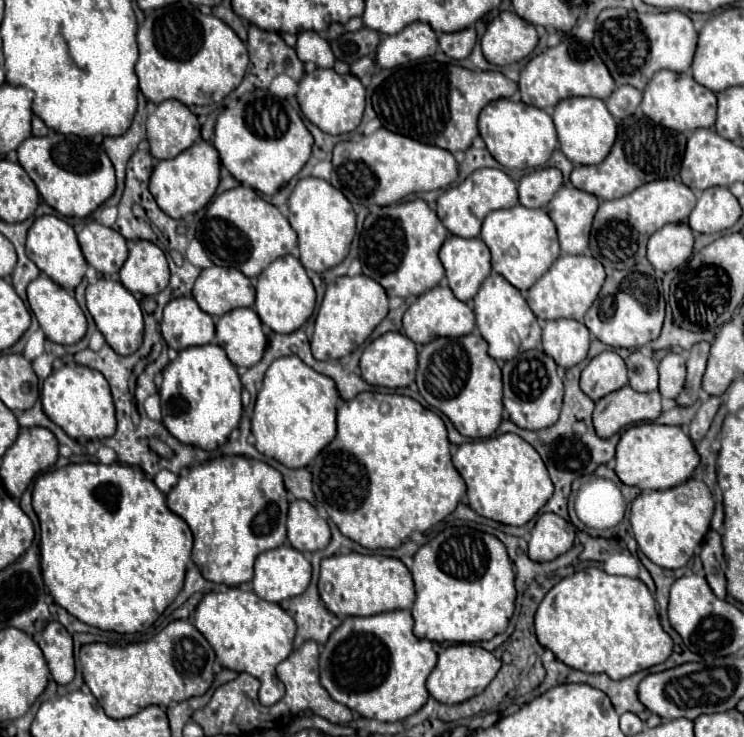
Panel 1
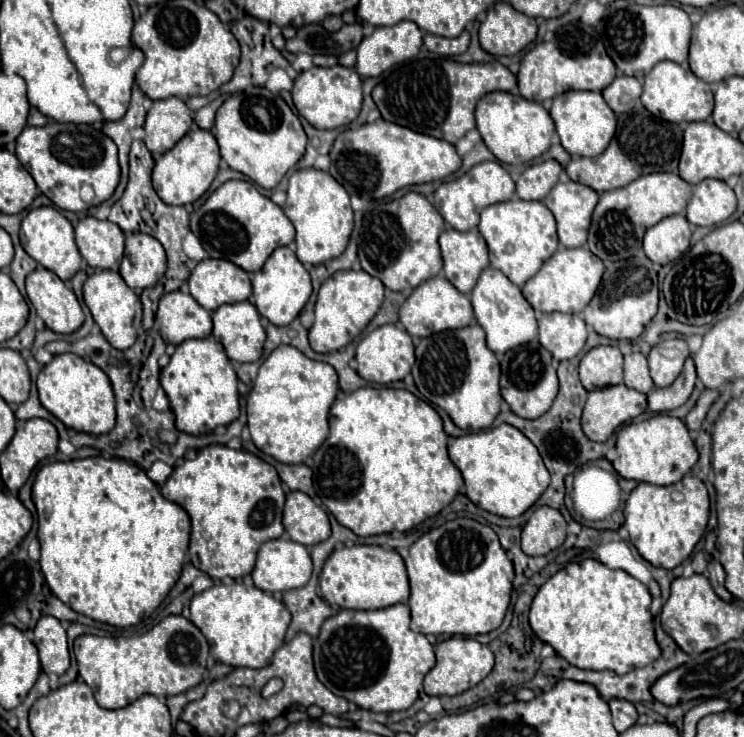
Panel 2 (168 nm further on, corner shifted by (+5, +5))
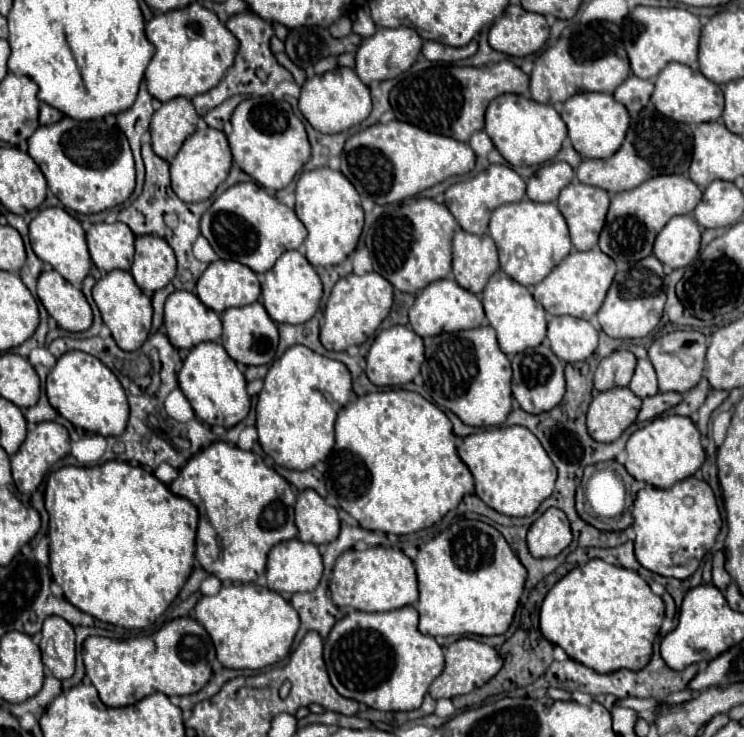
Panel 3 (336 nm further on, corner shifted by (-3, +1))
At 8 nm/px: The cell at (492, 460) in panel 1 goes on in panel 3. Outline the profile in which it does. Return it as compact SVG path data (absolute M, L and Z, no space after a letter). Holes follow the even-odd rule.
M524 426L490 428L470 434L462 440L458 456L476 480L476 496L504 516L522 518L534 514L554 490L556 466L538 438Z

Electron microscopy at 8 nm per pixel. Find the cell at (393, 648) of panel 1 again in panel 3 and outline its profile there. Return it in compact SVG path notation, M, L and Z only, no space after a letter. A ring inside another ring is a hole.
M414 606L374 614L348 612L324 640L324 662L338 694L384 712L420 708L428 686L444 670L442 648L432 636L420 634Z

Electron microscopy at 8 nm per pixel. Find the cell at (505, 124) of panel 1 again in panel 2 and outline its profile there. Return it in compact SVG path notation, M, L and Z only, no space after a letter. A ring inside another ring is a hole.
M490 92L478 102L476 128L488 150L504 164L524 164L542 156L554 134L554 122L542 104L510 92Z

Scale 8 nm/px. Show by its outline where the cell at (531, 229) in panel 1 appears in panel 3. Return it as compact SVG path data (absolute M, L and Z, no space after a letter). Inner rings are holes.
M522 200L514 204L504 204L492 212L490 236L494 238L500 254L500 268L520 282L522 286L534 286L544 280L556 264L560 264L572 250L568 226L556 204L540 204L532 200Z

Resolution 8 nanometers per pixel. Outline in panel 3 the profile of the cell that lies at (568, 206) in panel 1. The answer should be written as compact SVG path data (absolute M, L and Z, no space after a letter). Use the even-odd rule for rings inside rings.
M572 182L560 192L556 204L570 228L572 246L576 250L592 250L606 220L608 194L596 186Z

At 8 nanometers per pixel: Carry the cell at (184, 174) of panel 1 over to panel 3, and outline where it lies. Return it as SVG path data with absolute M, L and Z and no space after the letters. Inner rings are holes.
M214 128L196 130L180 148L176 158L170 164L170 182L176 196L184 202L204 202L208 200L220 182L228 176L232 166L232 154L226 140L226 134Z

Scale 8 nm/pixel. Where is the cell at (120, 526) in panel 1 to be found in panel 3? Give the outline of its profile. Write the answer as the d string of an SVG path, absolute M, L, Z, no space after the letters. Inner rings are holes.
M117 460L98 466L64 466L49 474L44 496L50 519L50 572L64 590L64 598L82 612L114 626L146 628L154 624L176 600L192 572L196 506L174 496L166 484L144 468Z

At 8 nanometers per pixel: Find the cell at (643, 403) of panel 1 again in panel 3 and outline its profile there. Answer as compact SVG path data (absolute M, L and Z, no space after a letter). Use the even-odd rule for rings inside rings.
M630 388L598 392L588 408L588 434L596 442L614 442L636 422L642 400Z

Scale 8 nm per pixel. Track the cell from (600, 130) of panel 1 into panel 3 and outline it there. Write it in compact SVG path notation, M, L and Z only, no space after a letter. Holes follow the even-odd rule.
M582 92L582 94L574 94L572 98L568 98L564 102L562 120L568 126L568 136L572 140L574 150L582 158L612 156L620 148L626 136L628 124L630 124L628 110L620 102L616 102L612 94L602 94L602 92Z

